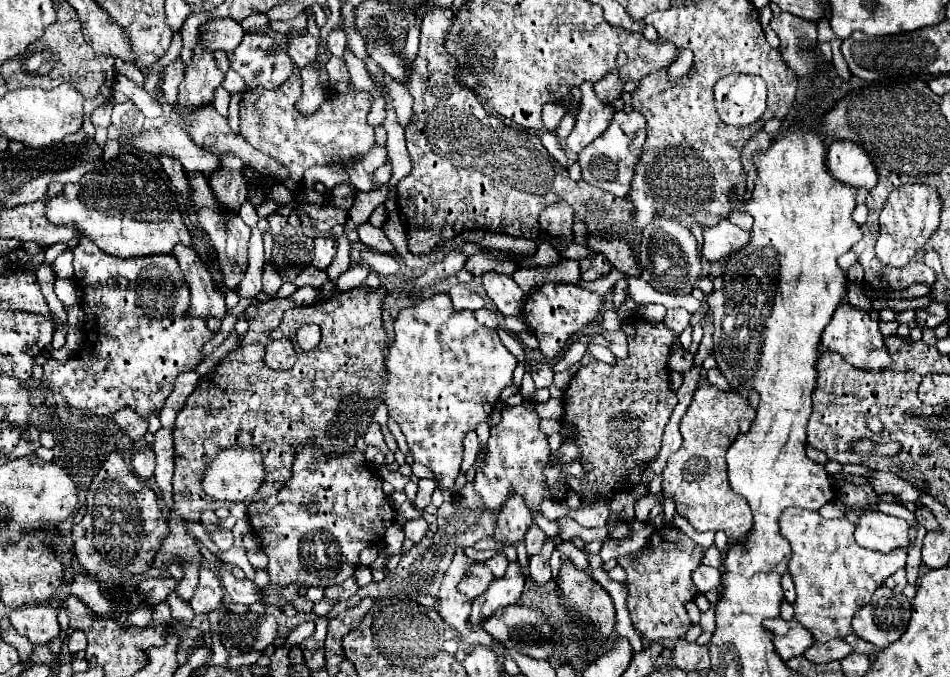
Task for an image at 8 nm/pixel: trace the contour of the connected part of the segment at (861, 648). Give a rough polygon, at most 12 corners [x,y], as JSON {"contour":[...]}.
{"contour":[[856,634],[844,640],[854,652],[868,654],[874,652],[874,646],[866,640],[860,640]]}

